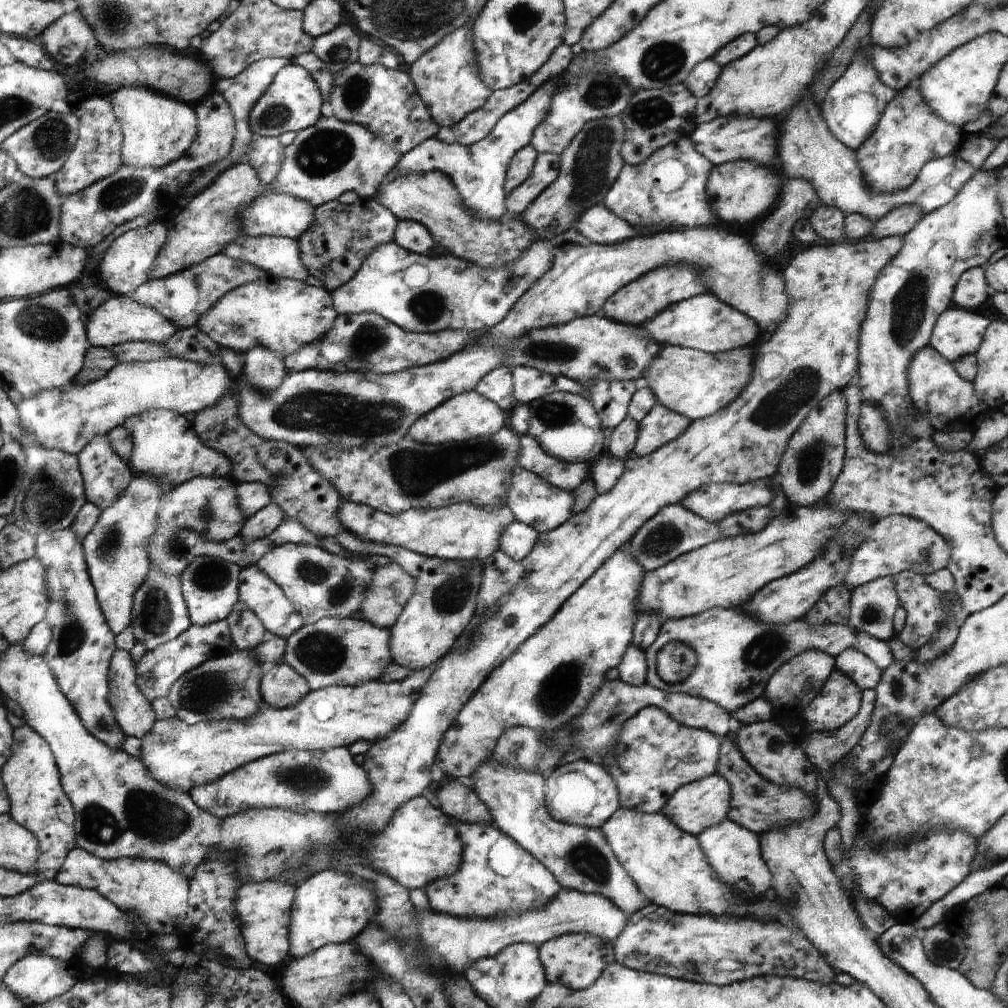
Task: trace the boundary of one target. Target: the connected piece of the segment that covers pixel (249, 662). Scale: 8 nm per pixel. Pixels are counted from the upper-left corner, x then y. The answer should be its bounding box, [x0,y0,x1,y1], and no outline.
[168,650,264,725]

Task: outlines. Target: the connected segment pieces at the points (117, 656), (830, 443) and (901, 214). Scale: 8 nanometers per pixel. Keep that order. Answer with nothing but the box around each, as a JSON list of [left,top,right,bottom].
[[110,650,157,738],[774,389,846,507],[871,204,923,238]]

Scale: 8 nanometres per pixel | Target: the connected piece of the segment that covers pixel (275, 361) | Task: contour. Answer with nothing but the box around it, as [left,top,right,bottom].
[242,346,288,390]

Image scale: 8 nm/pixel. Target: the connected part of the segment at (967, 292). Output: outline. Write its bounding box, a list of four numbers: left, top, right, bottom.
[953,267,989,311]

